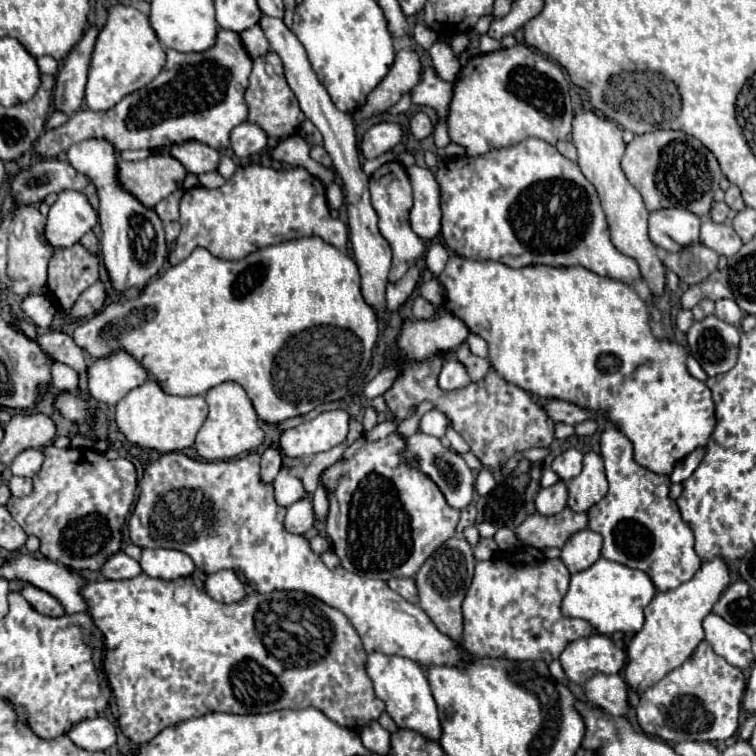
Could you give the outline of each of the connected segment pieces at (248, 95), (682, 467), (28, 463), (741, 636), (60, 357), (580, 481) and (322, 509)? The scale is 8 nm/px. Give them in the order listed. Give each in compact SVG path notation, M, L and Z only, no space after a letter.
M268 52L266 56L260 56L254 60L254 68L250 74L250 84L244 92L244 100L248 106L248 122L260 126L264 134L274 140L284 140L292 136L306 118L298 106L294 92L290 90L284 78L284 66L276 52Z
M696 448L688 458L680 460L680 462L674 466L674 470L672 470L672 474L670 474L670 480L672 480L672 482L684 482L686 478L690 478L692 472L696 470L696 466L700 464L700 458L704 458L704 448Z
M28 448L28 450L22 450L14 462L12 462L12 474L14 476L28 476L32 478L40 468L42 468L42 462L44 462L44 454L42 450L36 450L36 448Z
M712 612L704 620L704 632L714 652L728 664L740 668L742 672L752 666L754 656L750 650L750 638L738 626L728 624L724 618Z
M48 332L48 334L42 334L38 336L38 344L42 346L42 350L56 362L64 362L68 366L72 366L78 374L80 374L80 396L86 398L88 396L88 382L86 382L86 366L88 366L88 360L86 360L86 354L80 346L76 346L72 342L72 338L68 334L62 334L62 332Z
M596 452L584 454L582 472L568 484L568 506L576 512L588 512L590 506L600 502L608 492L604 476L604 460Z
M322 482L318 484L318 490L314 492L312 502L314 502L314 510L316 510L318 520L326 518L326 514L328 514L328 492L326 492L326 488L324 488Z

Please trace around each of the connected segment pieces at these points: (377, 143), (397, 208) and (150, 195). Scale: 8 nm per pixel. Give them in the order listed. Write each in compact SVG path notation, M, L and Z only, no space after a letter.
M380 122L380 124L374 124L362 136L360 148L362 148L362 154L366 156L366 160L372 160L372 158L378 158L384 152L392 150L400 140L402 140L400 126L396 122Z
M388 162L388 164L380 166L370 178L370 194L372 194L372 206L380 220L380 234L388 240L388 244L392 248L392 268L390 268L388 280L398 282L406 274L406 270L410 266L414 266L416 260L422 258L426 252L422 238L418 238L412 232L410 222L408 222L408 214L412 208L412 186L410 186L410 178L406 174L404 164Z
M154 154L140 162L118 160L118 182L146 208L154 208L156 202L178 190L184 176L186 168L168 154Z

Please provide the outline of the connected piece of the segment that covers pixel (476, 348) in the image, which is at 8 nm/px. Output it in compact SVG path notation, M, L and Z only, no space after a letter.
M470 334L466 342L468 342L470 350L472 350L476 356L480 356L480 358L486 358L486 356L488 356L488 346L486 346L486 342L484 342L478 334Z

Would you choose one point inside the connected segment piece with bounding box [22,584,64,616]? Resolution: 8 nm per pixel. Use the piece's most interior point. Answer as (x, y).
(41, 601)

